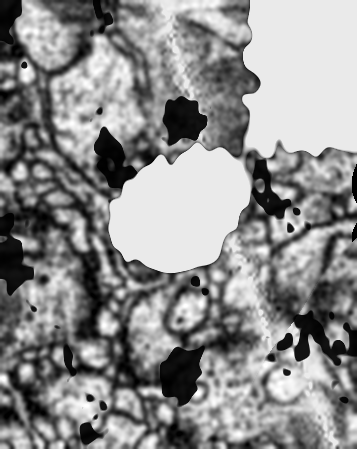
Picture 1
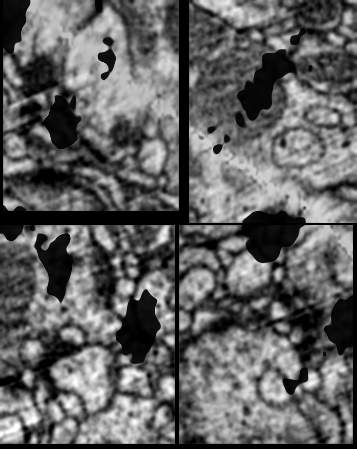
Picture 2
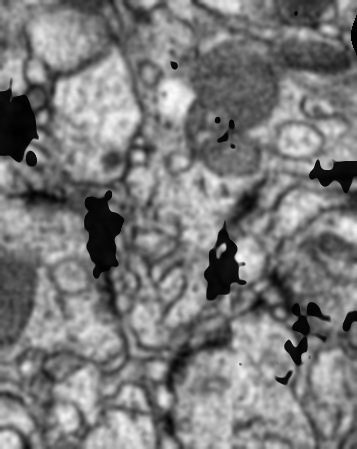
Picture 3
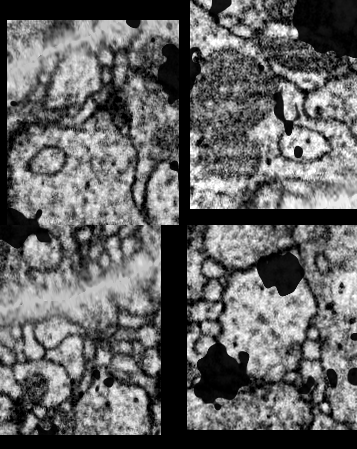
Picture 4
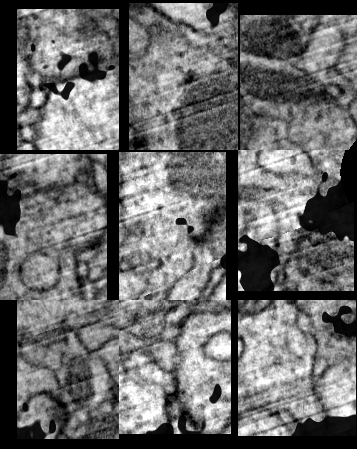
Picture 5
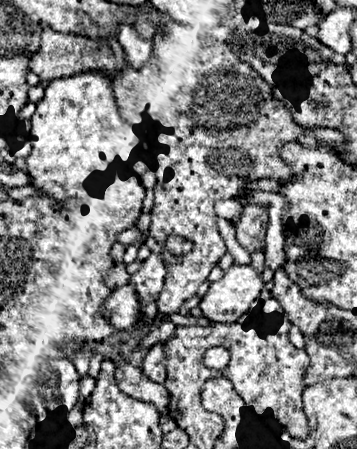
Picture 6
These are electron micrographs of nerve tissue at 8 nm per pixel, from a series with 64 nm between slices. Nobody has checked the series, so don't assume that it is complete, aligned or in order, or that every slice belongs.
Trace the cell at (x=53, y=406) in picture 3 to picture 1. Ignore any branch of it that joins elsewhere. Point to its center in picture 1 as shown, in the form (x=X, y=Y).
(x=66, y=429)

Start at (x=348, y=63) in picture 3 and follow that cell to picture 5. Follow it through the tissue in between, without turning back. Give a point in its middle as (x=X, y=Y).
(x=272, y=88)

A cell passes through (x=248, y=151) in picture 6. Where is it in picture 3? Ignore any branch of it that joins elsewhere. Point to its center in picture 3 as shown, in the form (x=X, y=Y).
(x=221, y=84)

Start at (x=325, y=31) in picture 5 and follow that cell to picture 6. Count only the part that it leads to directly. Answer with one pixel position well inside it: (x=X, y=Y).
(x=333, y=30)

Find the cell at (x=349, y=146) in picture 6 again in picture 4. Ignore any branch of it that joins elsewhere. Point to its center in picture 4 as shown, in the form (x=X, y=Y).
(x=350, y=99)

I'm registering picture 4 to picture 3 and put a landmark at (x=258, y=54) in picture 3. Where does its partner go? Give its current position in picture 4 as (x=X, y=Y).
(x=260, y=56)

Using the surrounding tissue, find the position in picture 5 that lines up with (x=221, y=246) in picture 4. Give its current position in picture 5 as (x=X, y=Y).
(x=44, y=53)

